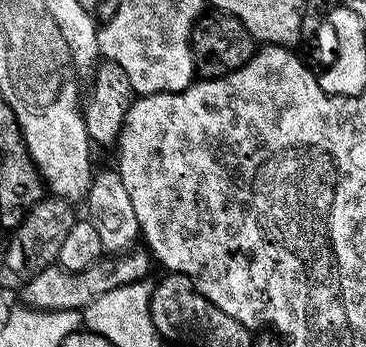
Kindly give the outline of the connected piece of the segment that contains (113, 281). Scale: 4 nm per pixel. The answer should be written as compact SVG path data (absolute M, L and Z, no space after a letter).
M132 248L115 256L103 257L94 265L76 273L53 264L22 288L23 305L34 310L82 310L92 299L103 293L145 279L150 274L150 264L152 265L151 255L142 248Z

